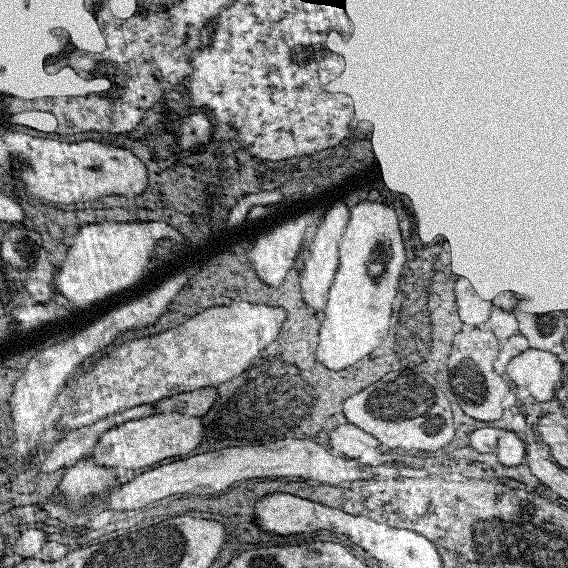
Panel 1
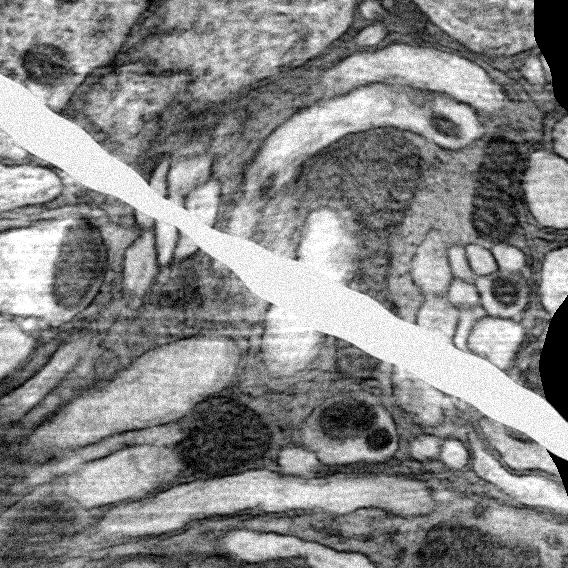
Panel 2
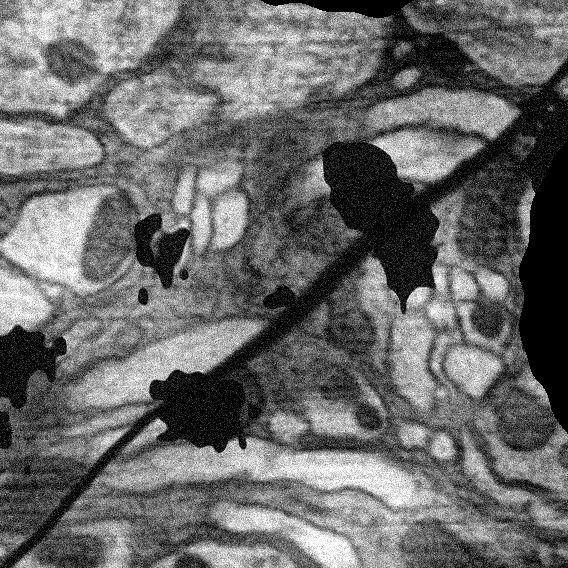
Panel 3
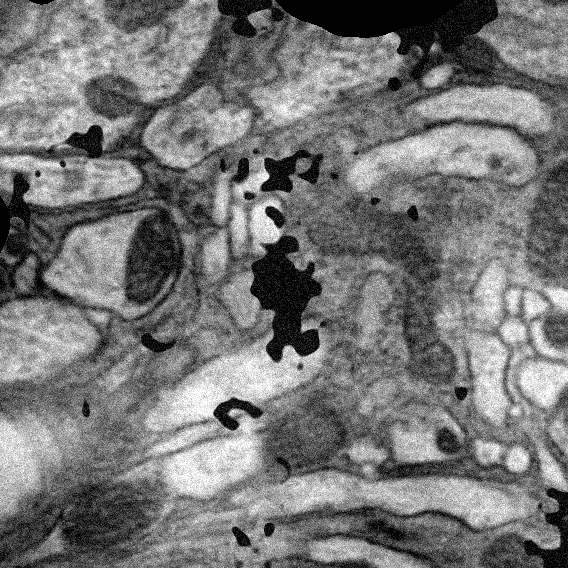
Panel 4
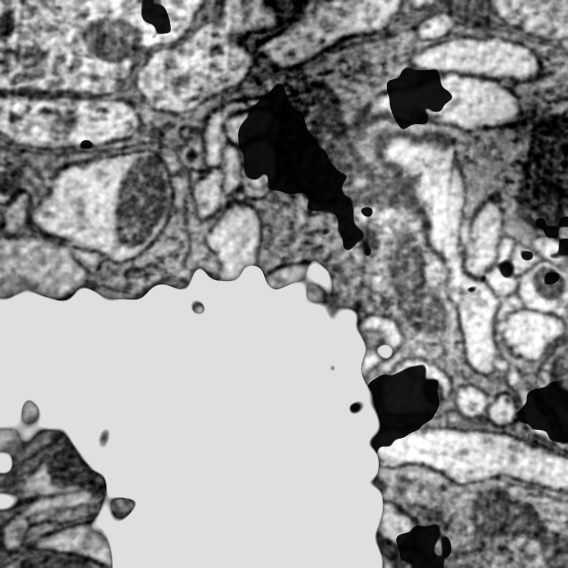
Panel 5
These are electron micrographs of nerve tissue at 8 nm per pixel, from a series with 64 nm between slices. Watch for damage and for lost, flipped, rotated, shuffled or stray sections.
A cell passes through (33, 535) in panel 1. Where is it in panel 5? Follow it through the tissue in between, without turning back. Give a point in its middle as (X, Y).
(12, 537)

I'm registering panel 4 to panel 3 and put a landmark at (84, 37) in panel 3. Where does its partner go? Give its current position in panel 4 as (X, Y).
(121, 71)

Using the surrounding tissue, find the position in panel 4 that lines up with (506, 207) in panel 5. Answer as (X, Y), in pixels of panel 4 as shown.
(514, 253)

